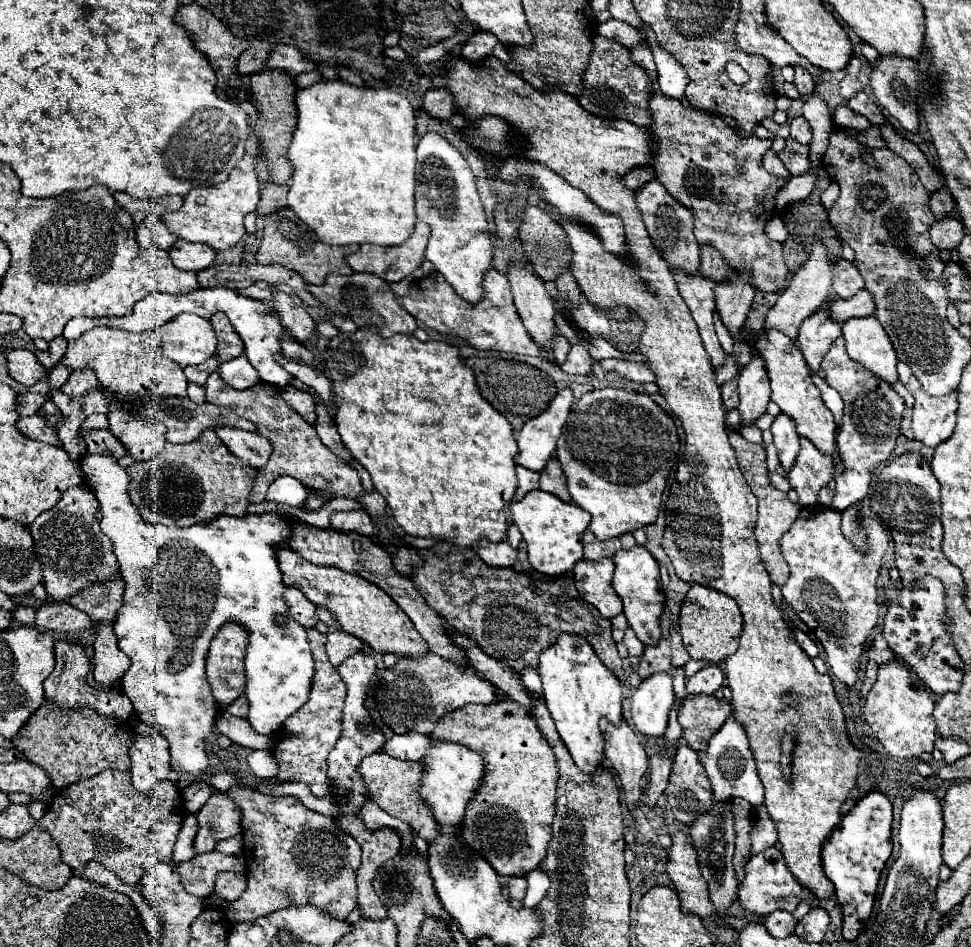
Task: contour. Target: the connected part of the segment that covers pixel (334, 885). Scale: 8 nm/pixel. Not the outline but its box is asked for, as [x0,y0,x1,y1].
[225,783,361,925]

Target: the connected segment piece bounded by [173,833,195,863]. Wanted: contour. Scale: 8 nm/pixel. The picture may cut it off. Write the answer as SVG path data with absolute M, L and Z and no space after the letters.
M185 833L177 835L177 843L173 849L173 863L181 863L181 861L189 861L195 855L193 849L185 849Z

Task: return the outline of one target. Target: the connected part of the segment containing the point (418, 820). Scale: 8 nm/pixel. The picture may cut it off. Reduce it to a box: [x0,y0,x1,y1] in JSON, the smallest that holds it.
[359,753,439,843]

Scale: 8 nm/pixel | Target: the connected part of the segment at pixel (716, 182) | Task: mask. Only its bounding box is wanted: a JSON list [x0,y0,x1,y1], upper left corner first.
[649,83,789,293]

